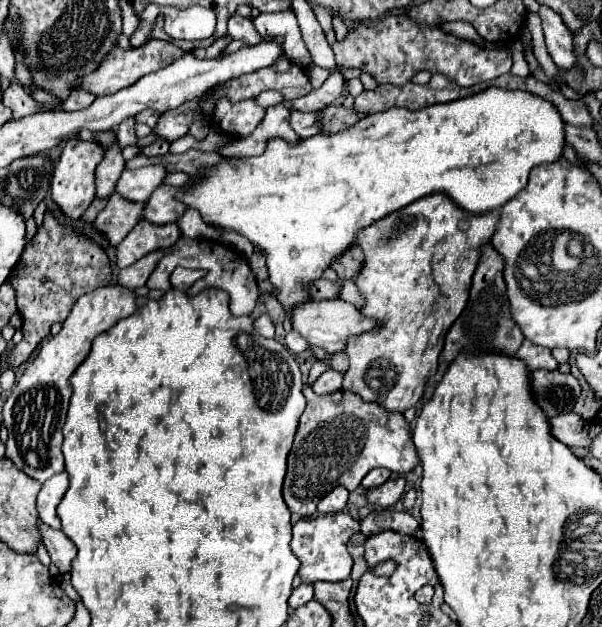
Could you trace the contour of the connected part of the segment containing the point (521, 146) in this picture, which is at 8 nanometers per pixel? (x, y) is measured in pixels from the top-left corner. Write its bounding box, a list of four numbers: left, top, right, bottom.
[176,88,564,332]

